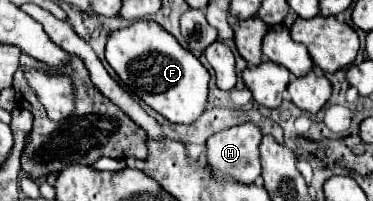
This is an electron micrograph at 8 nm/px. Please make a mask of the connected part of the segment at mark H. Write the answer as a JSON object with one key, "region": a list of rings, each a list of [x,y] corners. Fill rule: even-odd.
{"region":[[[239,124],[227,128],[219,134],[213,134],[207,140],[207,164],[217,178],[229,176],[241,184],[253,184],[255,178],[261,174],[259,164],[259,144],[261,144],[261,130],[255,124]]]}

